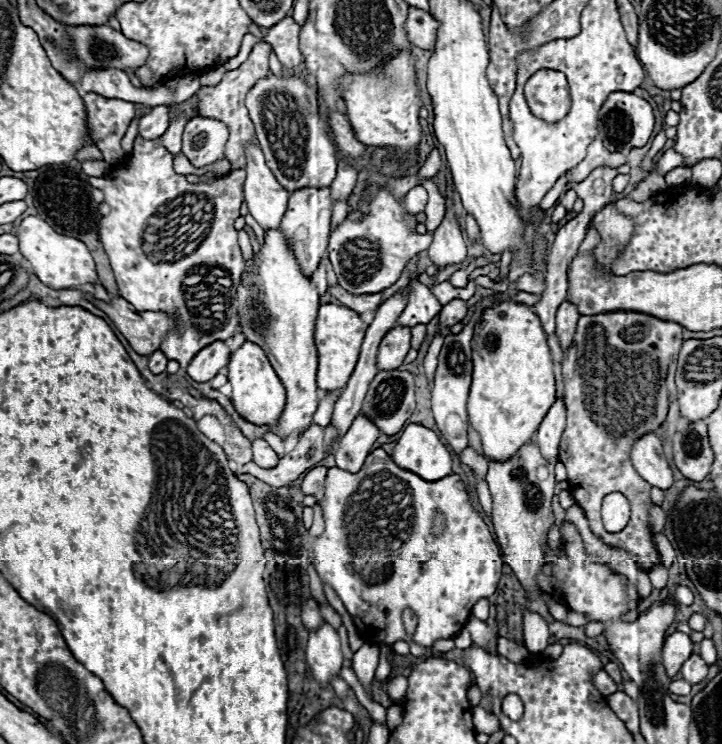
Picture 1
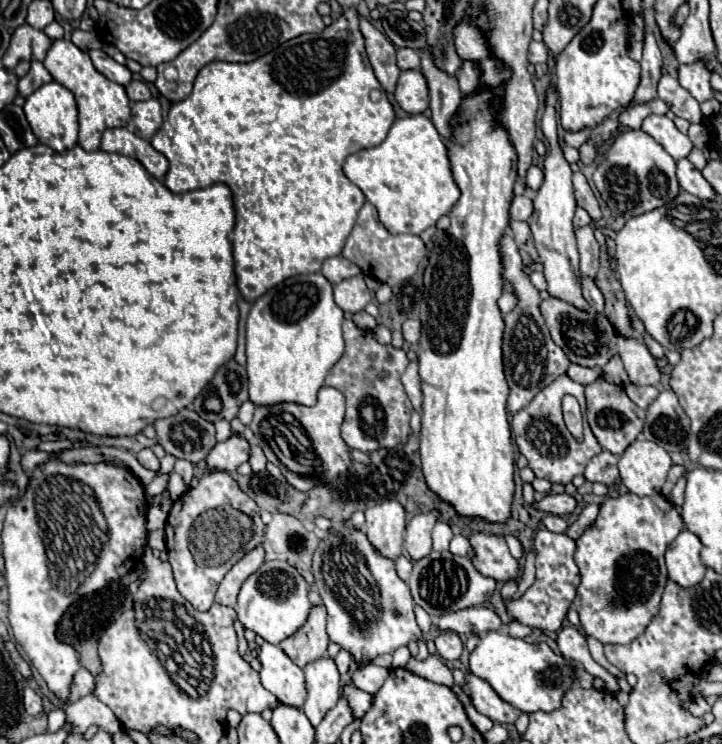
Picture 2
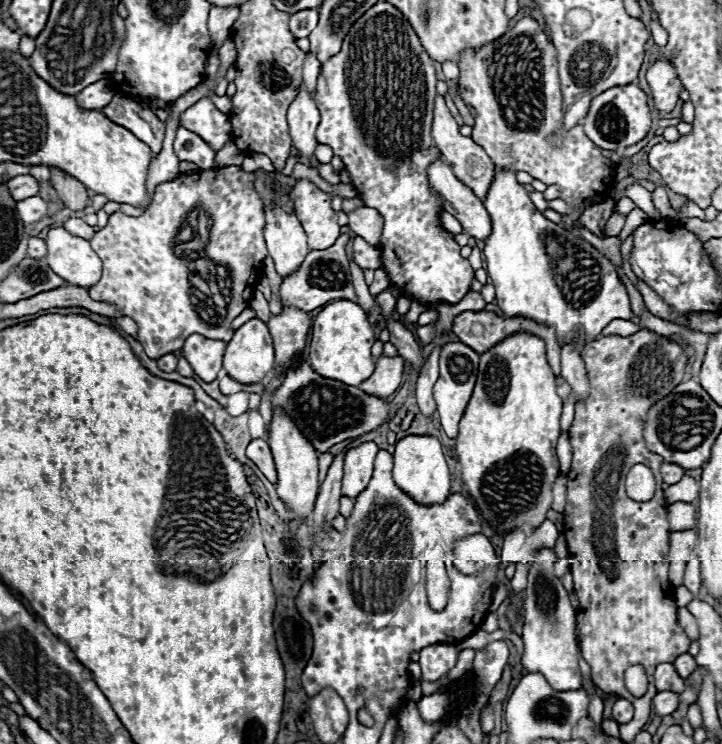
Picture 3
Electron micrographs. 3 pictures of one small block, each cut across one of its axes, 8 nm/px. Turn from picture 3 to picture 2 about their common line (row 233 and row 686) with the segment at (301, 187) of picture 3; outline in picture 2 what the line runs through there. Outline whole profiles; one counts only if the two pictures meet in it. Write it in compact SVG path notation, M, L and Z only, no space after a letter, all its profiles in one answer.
M322 656L304 666L304 676L308 696L302 710L318 726L326 712L340 700L340 672L330 656Z

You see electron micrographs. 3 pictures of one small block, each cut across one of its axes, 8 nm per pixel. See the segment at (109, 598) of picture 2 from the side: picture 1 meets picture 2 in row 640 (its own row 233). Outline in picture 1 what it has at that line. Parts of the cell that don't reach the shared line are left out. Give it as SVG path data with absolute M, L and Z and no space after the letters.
M48 166L42 170L38 182L36 182L36 196L34 196L34 204L40 212L40 218L46 220L48 224L52 224L52 228L56 228L56 232L60 234L70 234L78 240L82 240L92 256L94 256L94 262L96 262L96 272L98 272L98 278L100 278L100 284L108 290L110 296L118 296L116 292L116 280L114 280L114 274L112 274L112 268L108 264L108 256L100 244L100 238L98 238L98 220L100 220L100 214L98 214L98 204L92 202L90 198L90 190L92 186L82 178L80 172L76 172L72 166Z

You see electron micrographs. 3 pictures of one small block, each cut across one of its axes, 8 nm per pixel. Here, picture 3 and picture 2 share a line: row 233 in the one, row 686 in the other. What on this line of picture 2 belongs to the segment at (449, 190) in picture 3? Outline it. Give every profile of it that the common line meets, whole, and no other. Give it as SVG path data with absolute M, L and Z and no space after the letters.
M472 672L466 674L466 688L468 688L468 694L472 698L472 704L474 708L488 716L492 722L500 722L500 724L508 724L508 722L516 722L516 718L520 716L520 710L510 706L508 702L504 702L494 690L492 686L474 676Z

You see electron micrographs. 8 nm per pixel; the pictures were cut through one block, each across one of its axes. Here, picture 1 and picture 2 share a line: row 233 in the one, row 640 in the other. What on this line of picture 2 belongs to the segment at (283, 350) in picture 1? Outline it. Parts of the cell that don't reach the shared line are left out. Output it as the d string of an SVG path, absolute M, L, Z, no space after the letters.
M282 560L264 562L240 588L238 594L238 620L254 630L258 636L262 636L266 642L278 644L284 638L292 636L304 622L310 612L310 600L308 600L308 584L298 574L294 566Z

